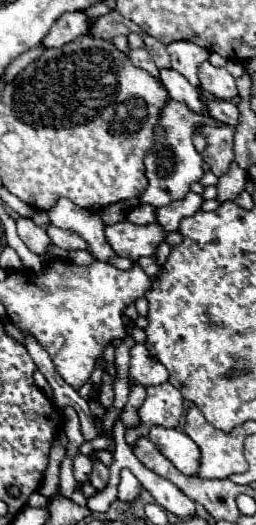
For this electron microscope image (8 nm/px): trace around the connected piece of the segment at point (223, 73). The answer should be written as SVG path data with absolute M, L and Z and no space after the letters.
M209 61L199 65L199 85L205 93L217 99L237 97L237 85L225 67L213 67Z

